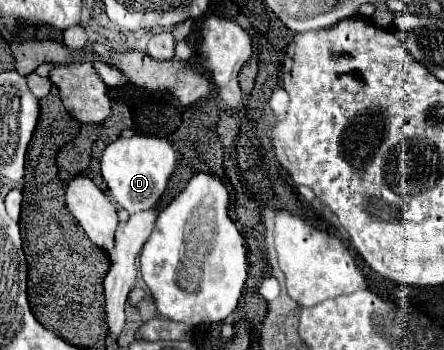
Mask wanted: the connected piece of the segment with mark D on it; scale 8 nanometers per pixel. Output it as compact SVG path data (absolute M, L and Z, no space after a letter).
M131 136L117 138L101 154L101 174L109 186L113 200L127 212L141 212L155 206L165 192L167 180L175 170L175 150L165 138Z

